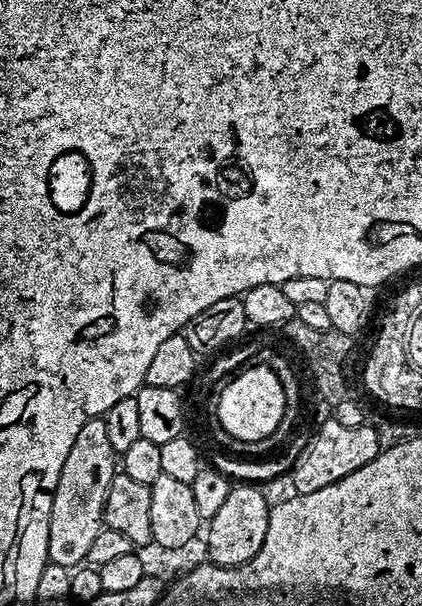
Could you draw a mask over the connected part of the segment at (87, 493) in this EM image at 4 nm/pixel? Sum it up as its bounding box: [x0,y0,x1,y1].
[47,416,119,570]

